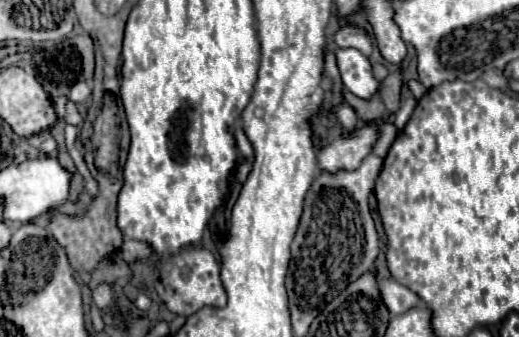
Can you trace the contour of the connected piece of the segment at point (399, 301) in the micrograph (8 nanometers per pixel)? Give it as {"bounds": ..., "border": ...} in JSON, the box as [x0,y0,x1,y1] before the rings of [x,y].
{"bounds":[380,279,420,315],"border":[[[394,279],[380,281],[380,293],[392,315],[406,313],[408,309],[412,309],[414,305],[420,303],[420,297],[412,289],[408,289],[406,285],[402,285]]]}

